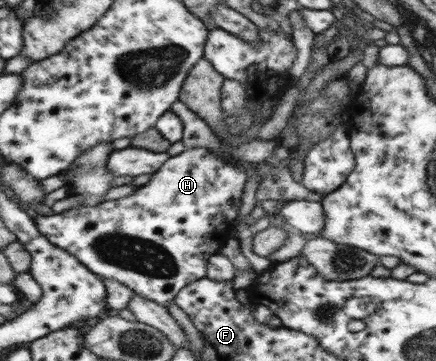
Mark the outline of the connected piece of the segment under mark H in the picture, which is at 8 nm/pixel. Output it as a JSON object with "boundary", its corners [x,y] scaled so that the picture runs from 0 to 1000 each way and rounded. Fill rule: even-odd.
{"boundary":[[[468,410],[427,413],[420,424],[404,432],[388,435],[346,488],[346,496],[326,518],[312,518],[303,537],[273,548],[273,554],[245,554],[245,560],[229,560],[218,571],[190,568],[161,582],[149,582],[140,593],[122,593],[119,598],[94,598],[76,607],[89,643],[103,654],[122,679],[151,693],[172,706],[177,720],[193,731],[213,759],[245,773],[259,773],[268,781],[289,787],[305,809],[349,831],[353,839],[369,842],[383,850],[383,842],[399,837],[401,817],[431,787],[443,778],[470,770],[470,751],[475,748],[475,723],[486,704],[505,698],[507,684],[516,681],[516,670],[530,654],[530,634],[534,632],[534,612],[544,604],[550,573],[555,571],[557,521],[567,510],[573,479],[569,479],[573,457],[560,452],[557,457],[539,457],[521,440],[495,427],[484,424],[482,416]]]}

